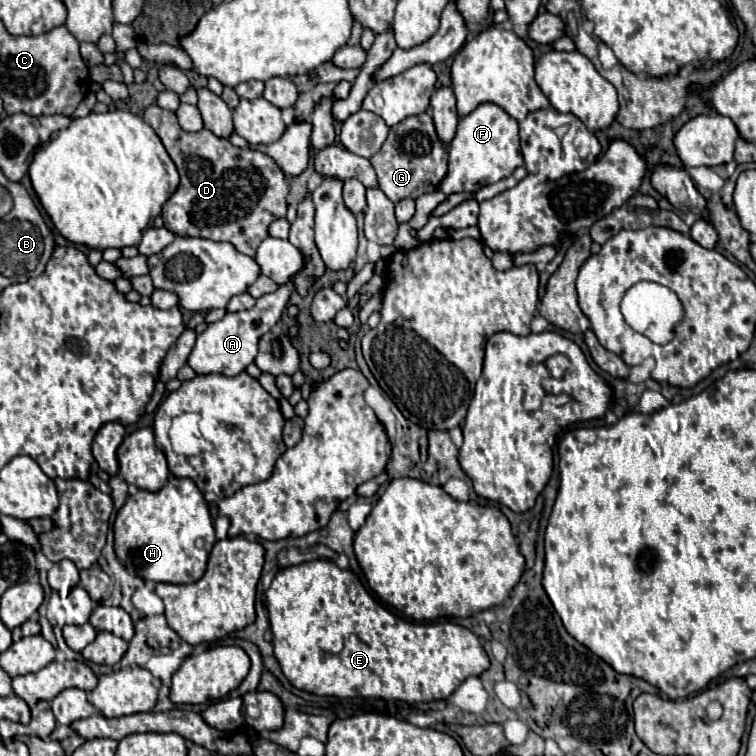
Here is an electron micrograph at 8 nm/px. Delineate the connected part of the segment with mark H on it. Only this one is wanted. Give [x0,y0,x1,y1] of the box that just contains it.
[114,476,216,584]

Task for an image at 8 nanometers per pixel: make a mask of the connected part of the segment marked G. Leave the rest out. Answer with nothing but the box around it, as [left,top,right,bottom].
[372,114,448,202]

